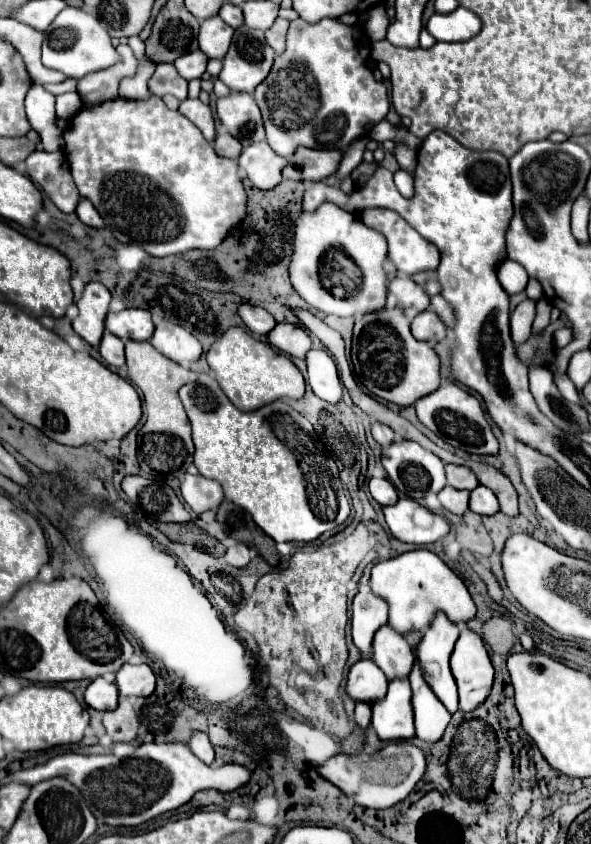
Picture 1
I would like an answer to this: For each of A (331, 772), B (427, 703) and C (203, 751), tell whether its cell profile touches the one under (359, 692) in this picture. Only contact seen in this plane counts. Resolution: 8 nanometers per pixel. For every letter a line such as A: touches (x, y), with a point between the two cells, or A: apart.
A: apart
B: apart
C: apart

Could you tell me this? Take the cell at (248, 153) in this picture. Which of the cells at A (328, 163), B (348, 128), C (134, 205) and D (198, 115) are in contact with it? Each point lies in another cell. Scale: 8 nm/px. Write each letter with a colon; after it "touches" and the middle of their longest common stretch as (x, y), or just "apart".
A: touches (283, 168)
B: touches (276, 151)
C: touches (239, 168)
D: apart

